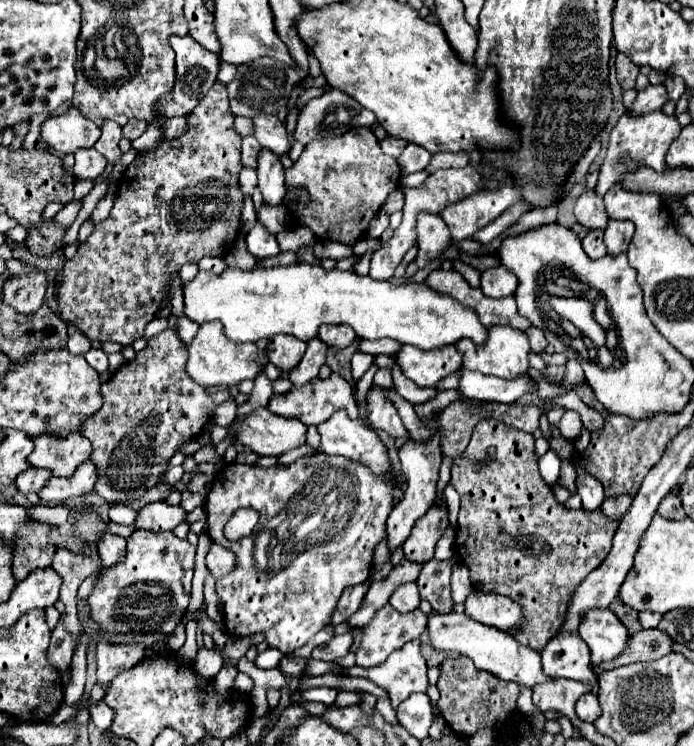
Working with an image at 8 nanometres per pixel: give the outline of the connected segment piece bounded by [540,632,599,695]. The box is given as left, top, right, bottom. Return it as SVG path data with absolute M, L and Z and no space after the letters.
M560 634L552 638L542 654L542 666L544 672L550 678L570 678L580 680L582 684L592 684L592 693L598 694L598 678L592 672L588 646L580 636L572 634Z

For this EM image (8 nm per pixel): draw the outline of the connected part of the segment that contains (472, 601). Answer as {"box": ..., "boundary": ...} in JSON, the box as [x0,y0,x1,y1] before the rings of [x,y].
{"box":[464,590,522,630],"boundary":[[[472,590],[464,602],[466,614],[474,620],[494,626],[500,630],[510,630],[520,624],[522,610],[514,600],[508,600],[496,592],[476,592]]]}

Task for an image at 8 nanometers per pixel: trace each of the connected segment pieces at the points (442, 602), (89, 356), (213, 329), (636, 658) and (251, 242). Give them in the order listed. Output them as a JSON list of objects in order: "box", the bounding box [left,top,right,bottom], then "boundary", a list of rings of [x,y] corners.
[{"box":[418,560,452,612],"boundary":[[[430,560],[424,564],[420,578],[418,578],[418,588],[422,598],[426,598],[436,612],[448,612],[452,608],[452,596],[450,596],[450,572],[452,572],[452,562],[440,562],[440,560]]]},{"box":[86,348,108,374],"boundary":[[[98,348],[98,350],[90,350],[90,352],[86,352],[86,360],[88,360],[88,364],[94,368],[94,370],[98,370],[100,374],[102,372],[108,372],[108,354],[102,350],[102,348]]]},{"box":[186,322,268,386],"boundary":[[[206,322],[200,326],[196,338],[188,346],[188,362],[186,370],[192,376],[194,382],[202,386],[236,386],[246,378],[256,378],[260,370],[268,364],[268,354],[266,350],[260,350],[256,344],[232,344],[226,336],[224,330],[220,328],[220,322]]]},{"box":[594,628,674,674],"boundary":[[[658,628],[640,630],[638,634],[634,634],[630,638],[630,646],[626,648],[626,652],[622,656],[618,656],[616,660],[612,660],[608,664],[596,666],[594,672],[600,674],[602,670],[610,670],[614,666],[632,664],[632,662],[652,662],[652,660],[658,660],[658,658],[670,654],[672,646],[674,646],[674,640],[666,632],[660,632]]]},{"box":[246,224,280,260],"boundary":[[[256,224],[248,236],[246,236],[246,244],[248,244],[248,250],[258,258],[258,260],[264,260],[264,258],[272,258],[280,252],[278,248],[278,242],[272,234],[268,234],[260,224]]]}]

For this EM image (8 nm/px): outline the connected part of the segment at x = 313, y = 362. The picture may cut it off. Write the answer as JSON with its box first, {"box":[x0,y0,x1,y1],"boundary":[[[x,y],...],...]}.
{"box":[286,338,328,388],"boundary":[[[318,338],[308,342],[306,354],[302,356],[300,364],[292,372],[286,374],[288,380],[292,382],[292,388],[304,386],[304,384],[308,384],[310,380],[314,380],[318,376],[318,370],[320,370],[320,366],[326,360],[326,350],[328,350],[328,346],[322,344]]]}

